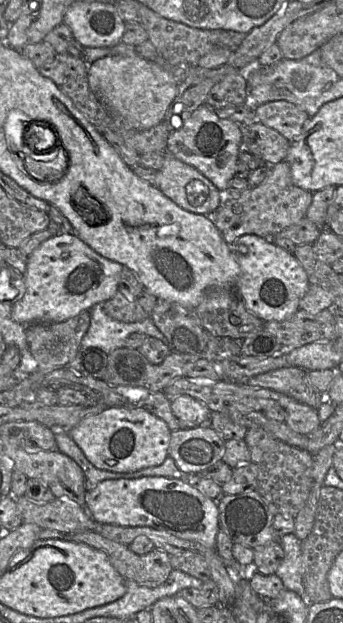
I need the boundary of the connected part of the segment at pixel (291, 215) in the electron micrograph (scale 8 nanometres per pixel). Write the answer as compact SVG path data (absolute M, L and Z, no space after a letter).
M282 161L272 166L262 184L249 188L236 199L225 200L216 210L215 225L227 244L245 234L270 238L306 217L312 196L313 193L293 183L290 165Z

